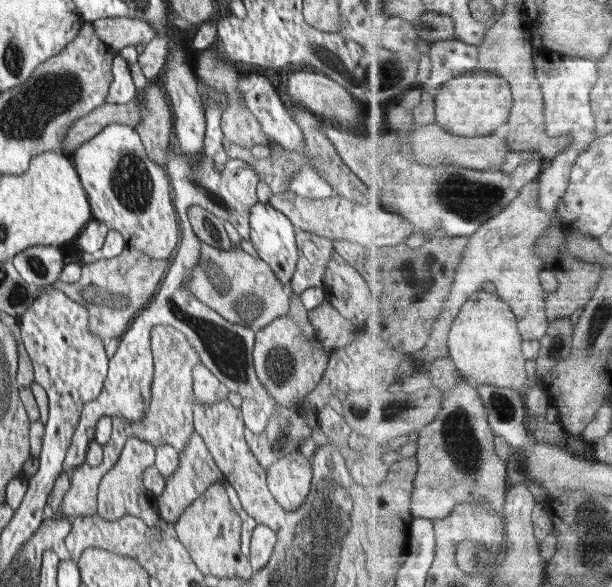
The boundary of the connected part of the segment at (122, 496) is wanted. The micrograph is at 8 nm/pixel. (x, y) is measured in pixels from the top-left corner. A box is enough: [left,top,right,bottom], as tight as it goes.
[97,437,159,528]

